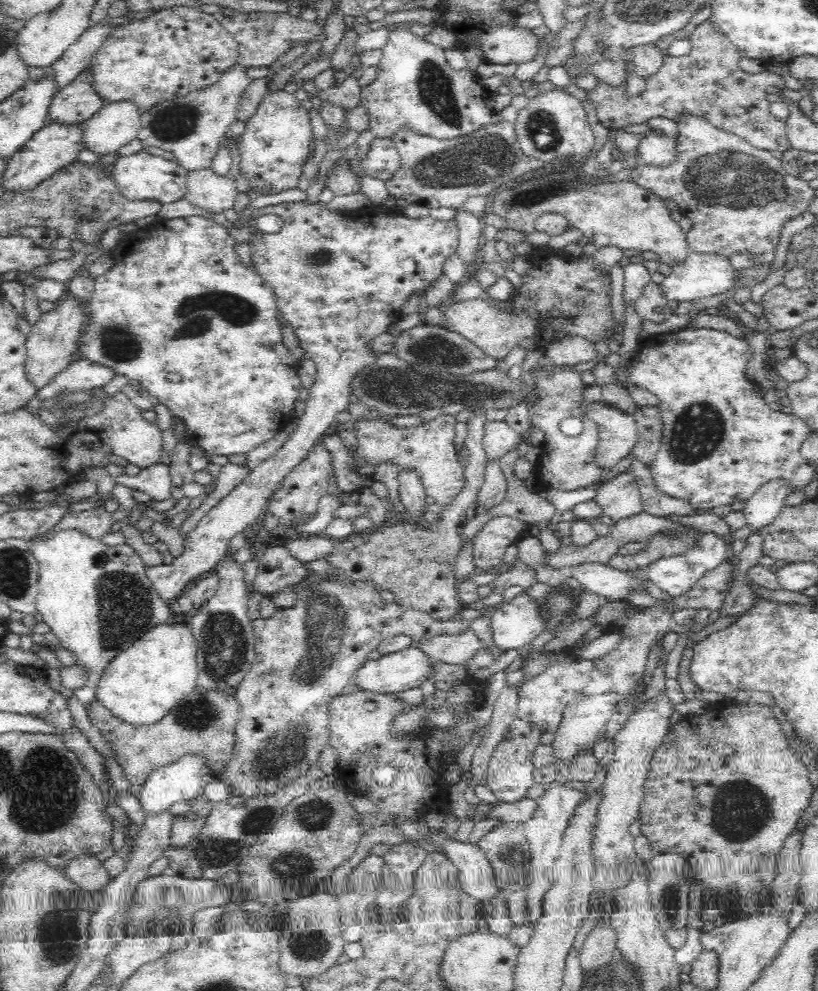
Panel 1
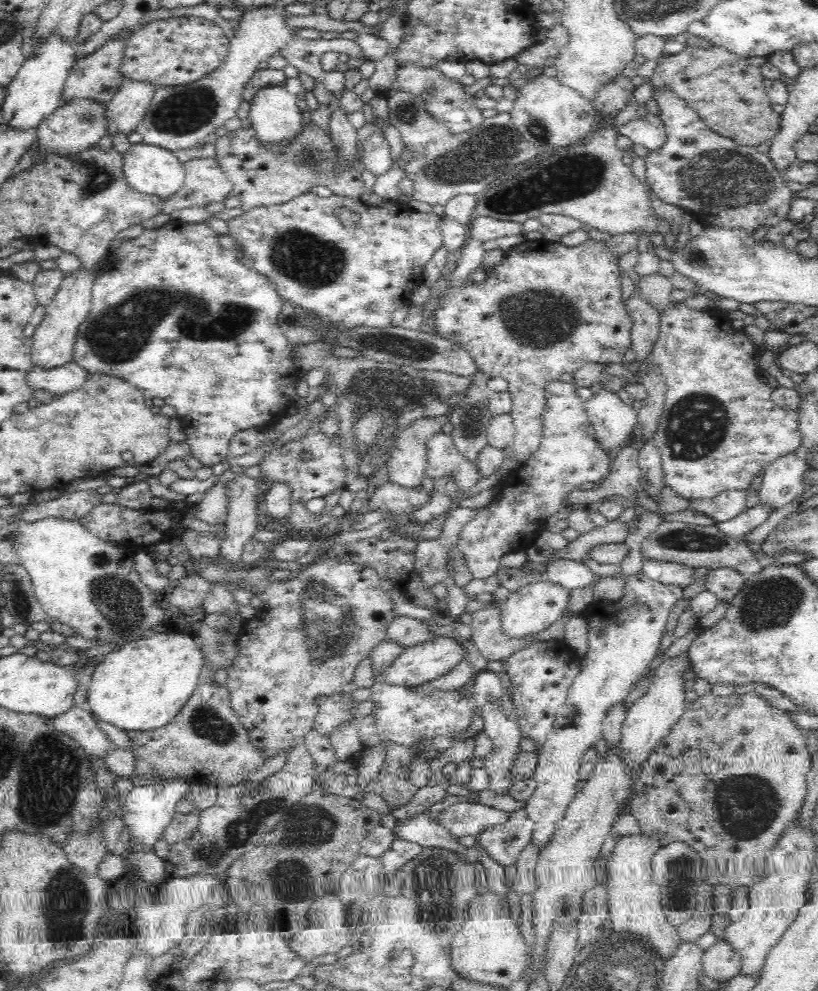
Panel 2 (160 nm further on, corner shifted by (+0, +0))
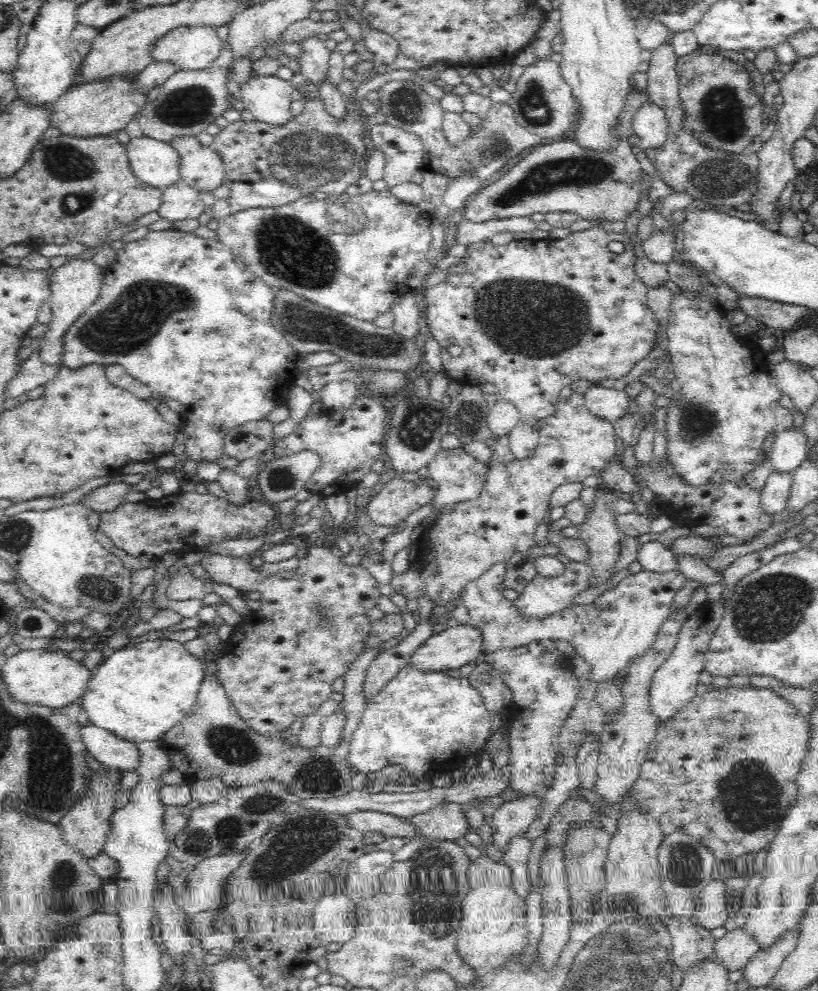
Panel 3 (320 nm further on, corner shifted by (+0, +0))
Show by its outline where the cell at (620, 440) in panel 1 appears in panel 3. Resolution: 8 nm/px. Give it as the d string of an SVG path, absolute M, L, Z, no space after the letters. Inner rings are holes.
M594 384L582 396L587 412L610 424L622 420L629 409L630 398L622 390Z

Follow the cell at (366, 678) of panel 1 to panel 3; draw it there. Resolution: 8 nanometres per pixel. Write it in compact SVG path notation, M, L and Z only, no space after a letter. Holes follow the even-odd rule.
M458 624L420 643L410 653L409 668L422 674L456 670L476 660L480 653L479 630L468 624Z

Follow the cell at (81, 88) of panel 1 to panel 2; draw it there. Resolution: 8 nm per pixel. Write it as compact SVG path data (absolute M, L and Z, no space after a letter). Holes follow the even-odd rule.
M122 32L122 34L118 34L114 40L106 42L94 54L84 56L84 58L78 58L66 77L60 97L60 105L68 104L72 100L91 100L102 106L102 104L107 105L114 98L114 95L122 86L121 76L117 74L117 66L123 55L124 41L128 33Z

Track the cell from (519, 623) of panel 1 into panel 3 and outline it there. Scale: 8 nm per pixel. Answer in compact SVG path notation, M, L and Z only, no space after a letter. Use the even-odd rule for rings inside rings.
M574 561L566 564L566 572L562 576L546 578L537 575L534 581L518 593L518 598L514 601L514 609L521 618L527 618L527 620L544 620L548 616L559 614L562 610L572 606L572 600L579 592L589 588L587 580L590 575L592 575L592 567L588 563Z

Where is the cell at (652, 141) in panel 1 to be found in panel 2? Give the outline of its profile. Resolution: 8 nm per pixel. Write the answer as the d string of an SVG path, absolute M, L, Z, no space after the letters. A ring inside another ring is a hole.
M651 113L643 117L634 117L619 128L618 134L627 136L634 144L645 146L649 152L660 150L668 139L660 116Z

